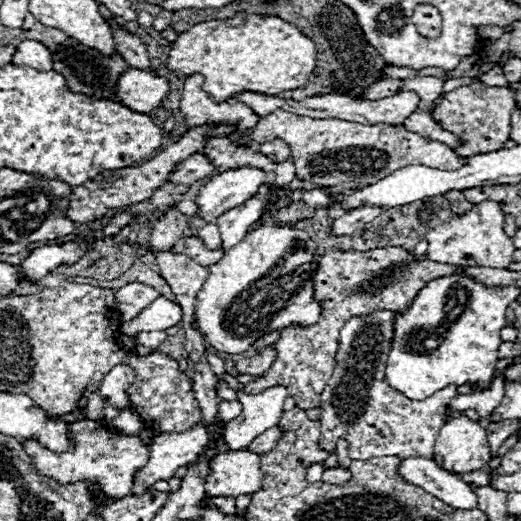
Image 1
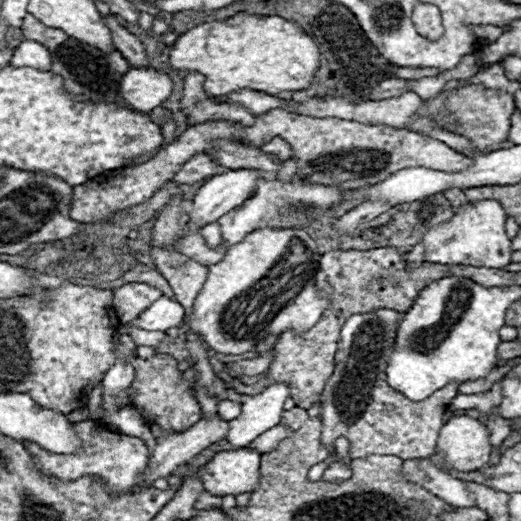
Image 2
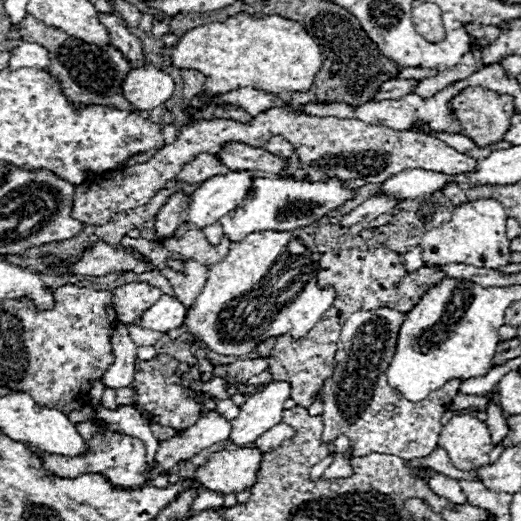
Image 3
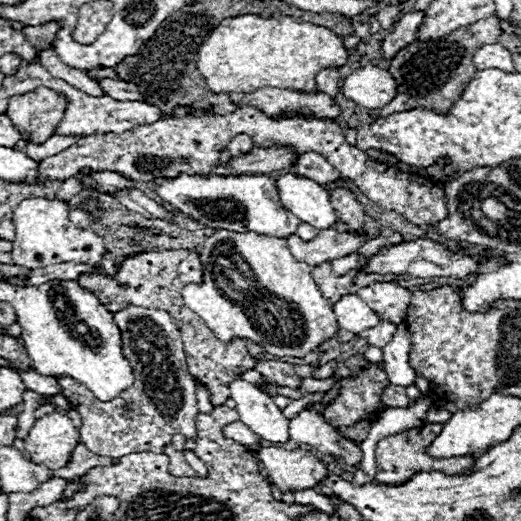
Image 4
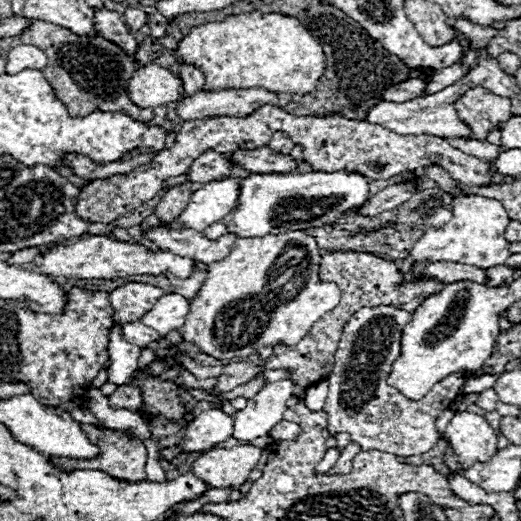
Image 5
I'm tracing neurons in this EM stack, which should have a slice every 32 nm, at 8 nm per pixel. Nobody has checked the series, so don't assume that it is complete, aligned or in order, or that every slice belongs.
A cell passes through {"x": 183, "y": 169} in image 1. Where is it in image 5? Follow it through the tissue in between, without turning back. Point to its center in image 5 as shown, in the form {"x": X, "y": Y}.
{"x": 211, "y": 166}

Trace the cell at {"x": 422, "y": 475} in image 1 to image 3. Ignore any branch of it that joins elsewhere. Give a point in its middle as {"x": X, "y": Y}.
{"x": 444, "y": 486}

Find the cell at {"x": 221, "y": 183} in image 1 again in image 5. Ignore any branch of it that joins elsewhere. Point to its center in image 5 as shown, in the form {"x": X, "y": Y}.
{"x": 216, "y": 199}

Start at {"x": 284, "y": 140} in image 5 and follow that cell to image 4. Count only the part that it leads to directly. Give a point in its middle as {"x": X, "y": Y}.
{"x": 240, "y": 144}

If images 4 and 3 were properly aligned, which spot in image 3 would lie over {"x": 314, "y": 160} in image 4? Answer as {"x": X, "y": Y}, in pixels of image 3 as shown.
{"x": 206, "y": 160}

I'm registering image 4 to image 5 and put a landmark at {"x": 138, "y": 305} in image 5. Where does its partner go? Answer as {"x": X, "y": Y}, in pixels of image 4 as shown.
{"x": 382, "y": 305}

